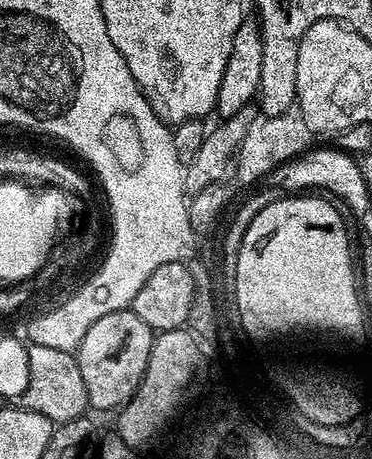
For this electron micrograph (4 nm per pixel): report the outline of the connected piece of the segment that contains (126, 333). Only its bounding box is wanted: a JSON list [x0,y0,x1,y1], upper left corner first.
[73,309,152,411]

